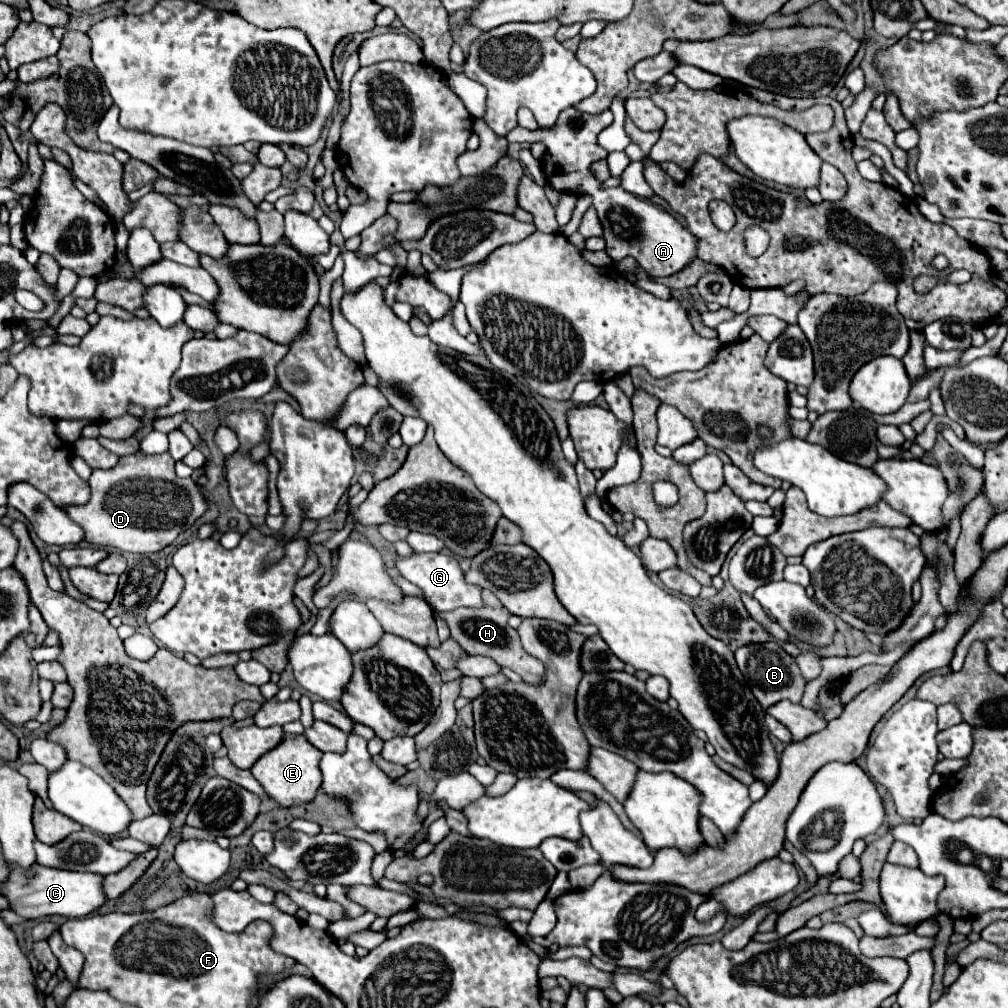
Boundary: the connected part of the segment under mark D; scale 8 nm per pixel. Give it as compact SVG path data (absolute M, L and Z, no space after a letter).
M144 452L122 456L110 470L94 470L90 488L92 496L86 506L64 508L64 512L84 530L86 542L102 548L138 554L160 552L206 512L202 492L192 478L176 476L174 460L168 452L158 456Z

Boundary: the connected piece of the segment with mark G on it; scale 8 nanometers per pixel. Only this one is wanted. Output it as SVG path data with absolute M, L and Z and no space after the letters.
M438 552L438 554L412 554L408 558L400 556L396 560L396 568L400 570L400 574L406 580L416 584L424 592L426 602L436 606L438 612L452 612L454 608L482 608L482 604L484 604L482 588L466 584L458 558L452 554Z

